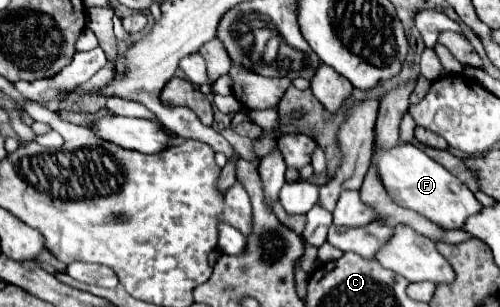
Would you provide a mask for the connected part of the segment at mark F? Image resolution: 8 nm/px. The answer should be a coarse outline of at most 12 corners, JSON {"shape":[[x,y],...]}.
{"shape":[[412,143],[374,147],[394,203],[444,229],[482,209]]}

